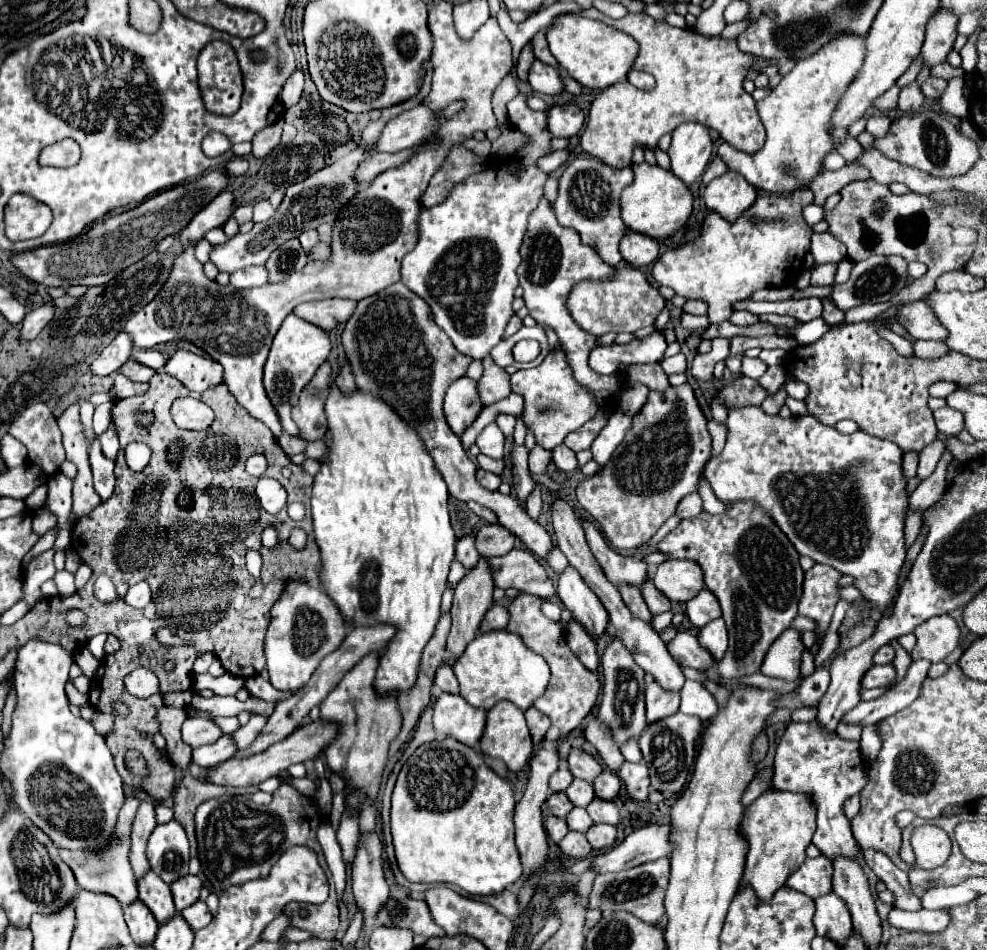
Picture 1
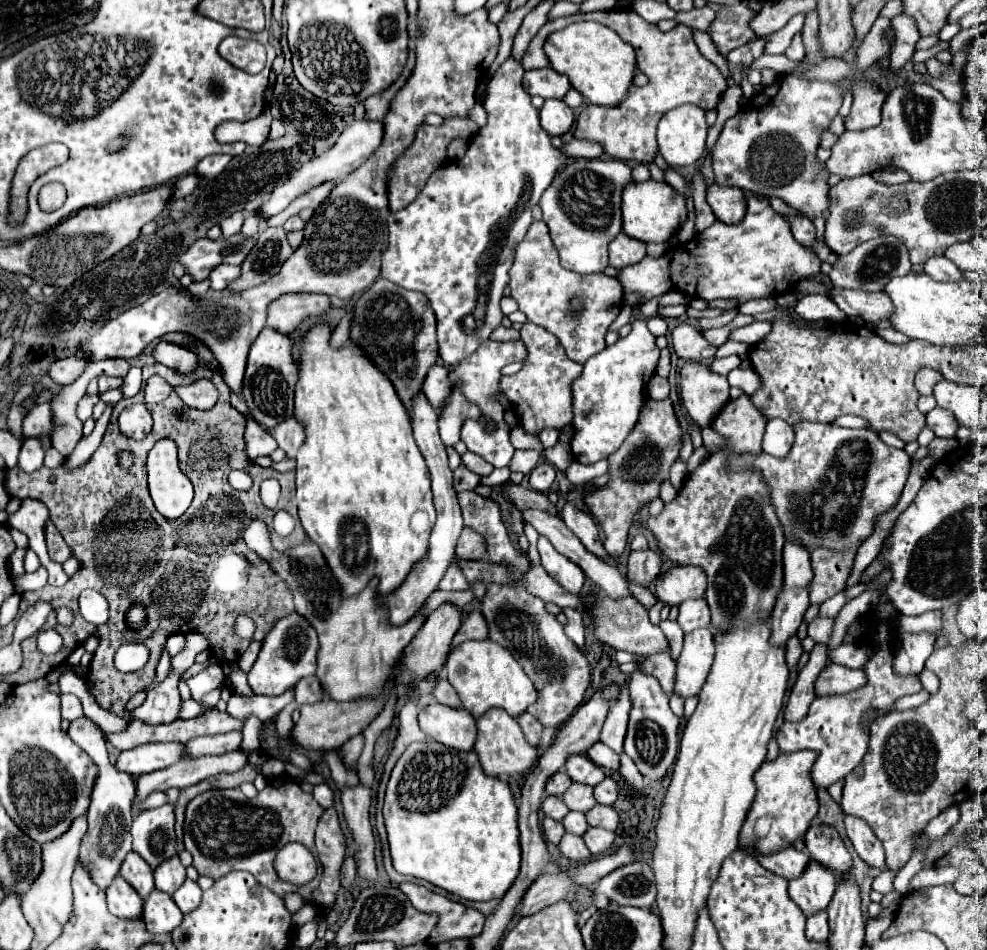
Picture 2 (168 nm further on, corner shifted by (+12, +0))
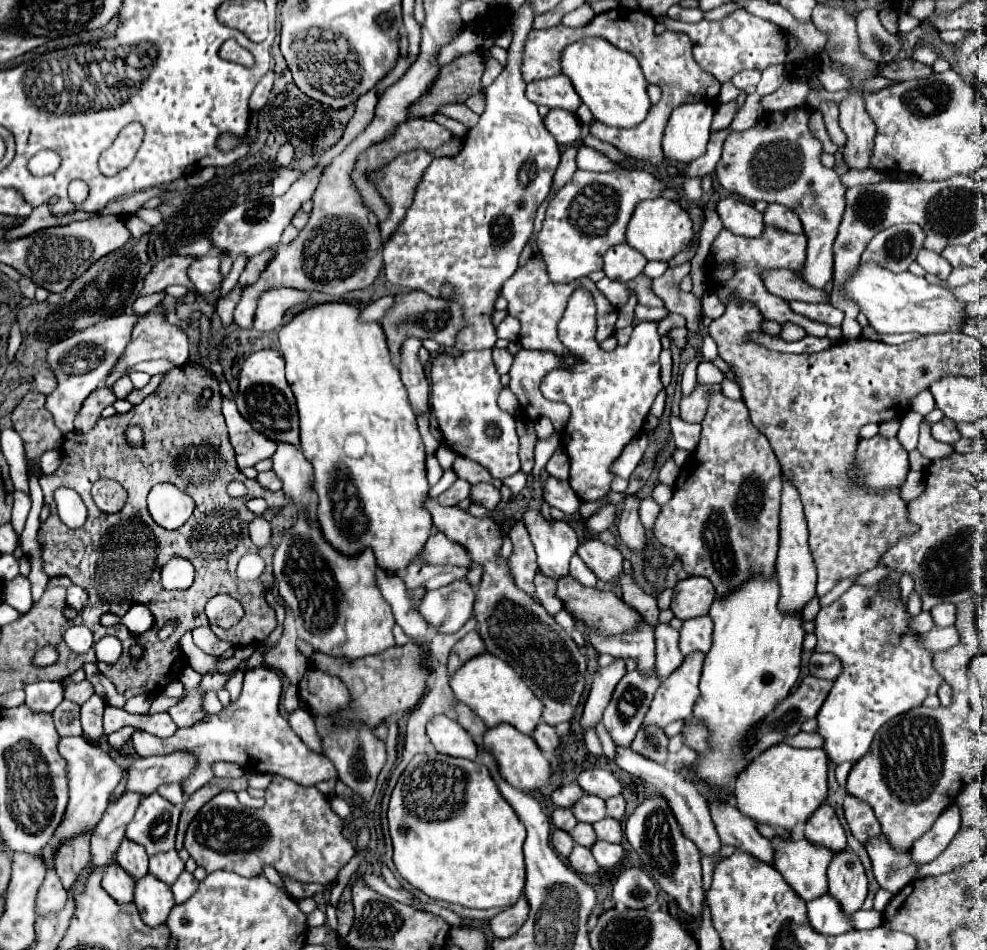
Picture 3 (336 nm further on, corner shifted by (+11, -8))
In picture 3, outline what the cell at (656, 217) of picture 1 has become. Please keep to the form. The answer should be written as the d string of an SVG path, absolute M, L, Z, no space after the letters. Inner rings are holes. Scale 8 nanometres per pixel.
M663 197L641 201L635 207L627 227L627 243L633 249L641 251L649 261L669 261L673 255L687 249L691 237L693 237L693 229L687 211L679 203Z

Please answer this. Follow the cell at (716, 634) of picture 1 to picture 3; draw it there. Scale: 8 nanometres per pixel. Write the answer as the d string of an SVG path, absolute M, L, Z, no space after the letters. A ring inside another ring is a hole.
M693 651L685 657L679 669L675 669L665 681L661 681L655 699L645 715L647 725L669 725L677 719L691 719L693 703L699 697L699 677L705 653Z

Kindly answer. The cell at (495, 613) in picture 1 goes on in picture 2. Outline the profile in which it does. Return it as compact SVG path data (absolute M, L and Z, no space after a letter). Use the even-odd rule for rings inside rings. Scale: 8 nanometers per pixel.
M472 611L464 617L458 633L452 639L452 647L456 647L462 641L468 641L468 639L486 639L486 637L488 637L488 625L486 625L482 613Z

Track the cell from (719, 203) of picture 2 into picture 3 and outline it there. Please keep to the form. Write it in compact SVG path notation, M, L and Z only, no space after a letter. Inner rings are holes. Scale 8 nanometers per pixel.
M727 197L717 203L717 213L725 229L741 237L757 237L763 231L763 215L749 203Z

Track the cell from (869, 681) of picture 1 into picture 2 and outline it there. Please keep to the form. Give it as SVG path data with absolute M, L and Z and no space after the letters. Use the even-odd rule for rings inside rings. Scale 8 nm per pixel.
M826 665L814 683L814 693L816 697L832 695L832 693L848 693L862 687L864 683L866 683L866 675L860 669Z

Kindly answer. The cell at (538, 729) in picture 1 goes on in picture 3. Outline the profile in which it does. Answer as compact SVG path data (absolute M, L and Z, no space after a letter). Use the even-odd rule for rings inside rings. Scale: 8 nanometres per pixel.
M543 721L535 727L533 739L535 739L535 743L539 745L539 749L543 753L553 753L557 749L557 745L559 745L559 737L557 737L555 729L549 727L549 725L545 725Z

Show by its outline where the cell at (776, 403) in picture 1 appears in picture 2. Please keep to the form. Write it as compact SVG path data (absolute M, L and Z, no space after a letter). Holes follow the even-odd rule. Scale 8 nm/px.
M742 395L738 399L730 399L722 411L714 417L710 427L722 435L724 443L722 447L704 459L702 465L698 465L688 477L684 479L678 495L674 501L670 501L664 511L656 517L648 519L648 529L658 539L660 551L672 559L678 565L698 565L708 575L708 589L706 589L706 601L712 611L712 627L714 629L732 629L732 627L744 627L750 621L758 617L768 617L772 611L776 597L782 589L782 547L784 547L784 531L780 529L780 521L776 517L772 499L768 497L768 483L762 481L758 469L742 469L742 471L730 471L728 457L736 457L740 453L758 455L762 453L762 435L766 427L766 419L756 411L748 395Z

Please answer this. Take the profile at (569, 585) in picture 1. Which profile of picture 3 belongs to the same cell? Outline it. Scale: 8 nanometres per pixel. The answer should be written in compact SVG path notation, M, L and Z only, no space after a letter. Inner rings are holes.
M529 509L523 515L529 529L537 563L543 575L561 579L569 575L569 559L579 547L577 533L565 521L545 521L539 509Z

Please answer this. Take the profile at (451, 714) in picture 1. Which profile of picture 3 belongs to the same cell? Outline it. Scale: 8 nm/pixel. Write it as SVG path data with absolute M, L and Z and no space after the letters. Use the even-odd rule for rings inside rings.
M435 715L427 723L427 735L439 753L465 759L475 759L479 755L473 737L447 715Z

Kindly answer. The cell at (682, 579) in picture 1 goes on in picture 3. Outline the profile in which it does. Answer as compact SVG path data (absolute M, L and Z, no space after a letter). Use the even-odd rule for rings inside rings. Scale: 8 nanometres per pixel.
M687 577L687 579L681 579L673 587L671 611L681 621L699 617L699 615L707 615L713 599L715 599L715 589L709 579Z

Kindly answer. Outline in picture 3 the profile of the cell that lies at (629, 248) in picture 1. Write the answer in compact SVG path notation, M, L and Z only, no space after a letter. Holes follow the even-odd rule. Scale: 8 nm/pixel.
M627 243L615 245L605 253L605 275L615 281L629 281L643 273L647 259Z

